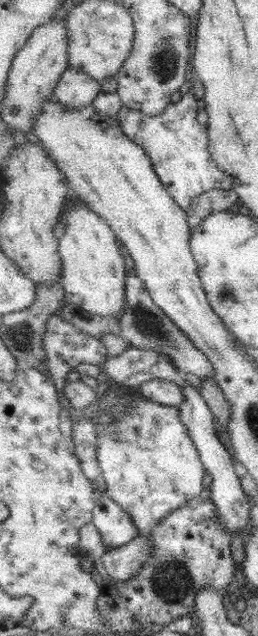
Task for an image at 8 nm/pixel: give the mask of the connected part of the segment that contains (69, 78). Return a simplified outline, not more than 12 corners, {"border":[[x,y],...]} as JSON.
{"border":[[69,68],[54,96],[69,109],[94,105],[103,82]]}

